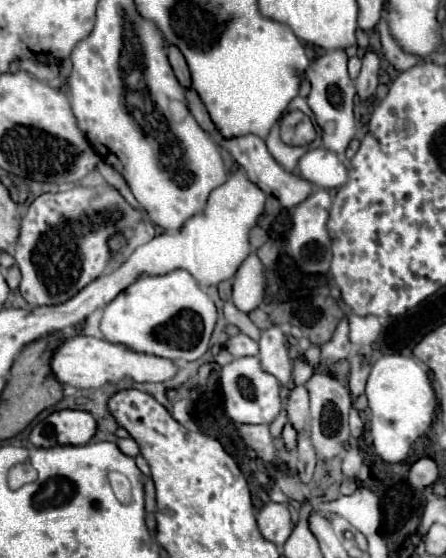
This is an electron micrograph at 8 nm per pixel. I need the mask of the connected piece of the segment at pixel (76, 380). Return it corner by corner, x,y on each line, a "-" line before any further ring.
76,335
66,339
52,357
52,371
62,385
72,385
78,389
104,387
110,383
118,383
122,379
130,379
136,383
164,383
170,381
178,373
176,361
154,357
148,353
134,353
126,345
110,343
106,339
94,339
86,335

